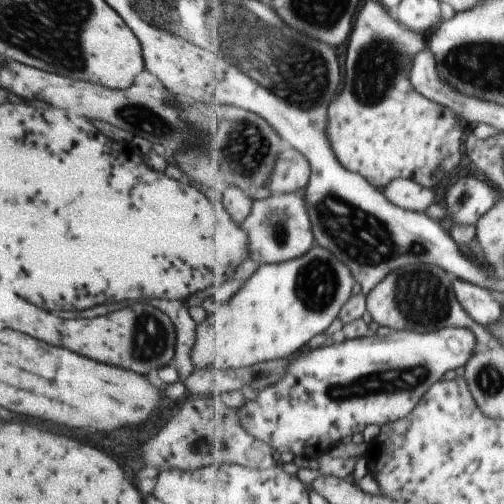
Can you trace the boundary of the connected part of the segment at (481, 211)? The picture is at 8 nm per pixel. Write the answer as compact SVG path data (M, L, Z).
M480 173L478 177L472 175L459 178L445 196L449 221L476 227L479 220L496 206L497 190Z

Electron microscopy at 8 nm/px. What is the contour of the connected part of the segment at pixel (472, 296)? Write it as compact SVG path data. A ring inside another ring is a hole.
M463 280L455 281L455 294L466 309L467 314L485 329L499 323L502 304L499 304L487 290L477 284Z

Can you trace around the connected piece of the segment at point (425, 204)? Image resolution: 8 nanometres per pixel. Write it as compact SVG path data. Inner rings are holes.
M407 178L393 180L383 191L395 206L409 211L425 212L437 200L433 188L426 188Z

